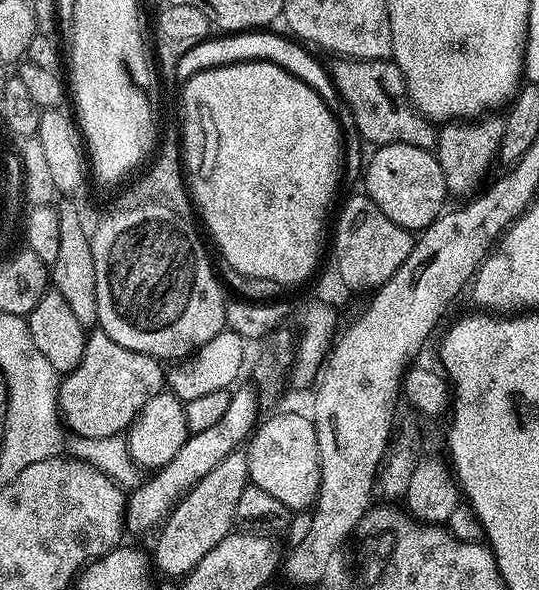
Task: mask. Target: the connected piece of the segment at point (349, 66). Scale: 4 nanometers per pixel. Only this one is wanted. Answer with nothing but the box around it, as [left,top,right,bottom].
[328,59,436,151]

